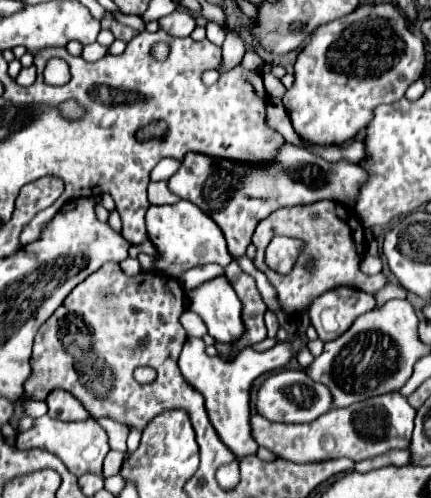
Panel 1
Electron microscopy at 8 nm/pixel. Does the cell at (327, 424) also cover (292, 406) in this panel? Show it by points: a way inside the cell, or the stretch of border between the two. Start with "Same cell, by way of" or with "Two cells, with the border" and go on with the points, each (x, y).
Two cells, with the border (258, 413), (268, 419), (268, 421), (300, 424), (313, 423), (318, 417), (335, 408)

